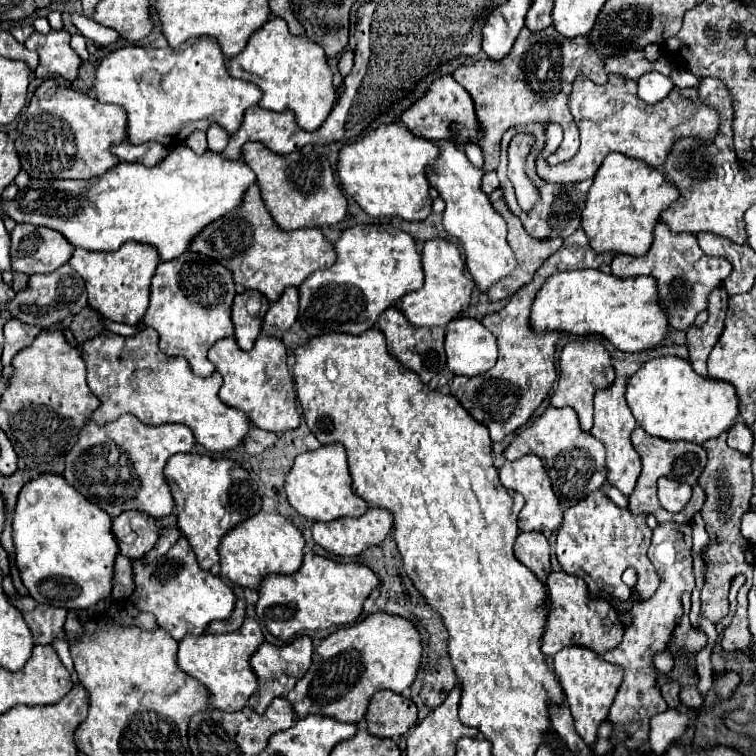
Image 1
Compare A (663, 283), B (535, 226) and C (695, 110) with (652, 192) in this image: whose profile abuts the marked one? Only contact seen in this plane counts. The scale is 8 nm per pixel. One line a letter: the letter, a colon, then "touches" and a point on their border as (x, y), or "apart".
A: touches (648, 249)
B: touches (584, 203)
C: touches (626, 156)

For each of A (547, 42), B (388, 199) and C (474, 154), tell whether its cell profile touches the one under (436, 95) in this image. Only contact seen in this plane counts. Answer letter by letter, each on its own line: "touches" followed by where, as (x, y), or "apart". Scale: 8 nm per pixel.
A: touches (473, 105)
B: touches (415, 134)
C: touches (468, 141)

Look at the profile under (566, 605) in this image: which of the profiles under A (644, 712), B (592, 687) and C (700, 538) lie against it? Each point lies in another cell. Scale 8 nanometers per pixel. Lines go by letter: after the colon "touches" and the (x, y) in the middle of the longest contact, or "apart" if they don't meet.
A: touches (617, 644)
B: touches (579, 646)
C: apart

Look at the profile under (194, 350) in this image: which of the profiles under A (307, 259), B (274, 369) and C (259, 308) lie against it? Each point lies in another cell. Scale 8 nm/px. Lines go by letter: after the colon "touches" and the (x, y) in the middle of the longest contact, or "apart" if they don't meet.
A: touches (217, 263)
B: touches (210, 348)
C: touches (230, 313)

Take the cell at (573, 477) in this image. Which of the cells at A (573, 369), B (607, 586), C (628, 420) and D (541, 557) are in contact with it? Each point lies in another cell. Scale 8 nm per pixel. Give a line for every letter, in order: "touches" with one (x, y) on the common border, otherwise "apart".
A: touches (576, 414)
B: touches (584, 498)
C: touches (605, 453)
D: apart

